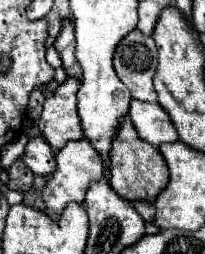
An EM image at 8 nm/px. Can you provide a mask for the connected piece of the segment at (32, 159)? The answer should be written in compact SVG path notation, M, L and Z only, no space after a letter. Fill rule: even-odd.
M35 137L27 143L23 153L23 163L35 173L35 175L49 175L55 169L55 159L49 143L45 143L43 137Z

